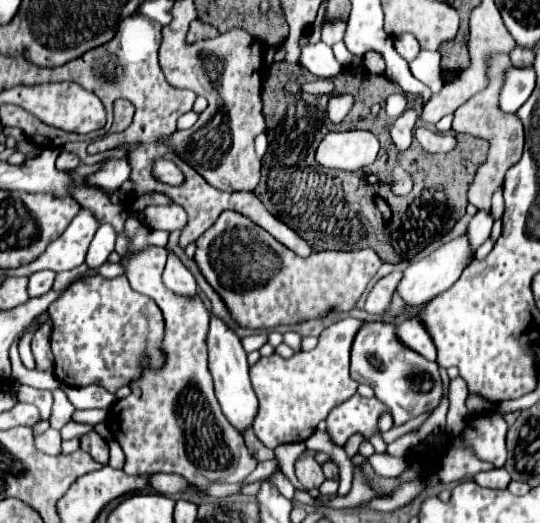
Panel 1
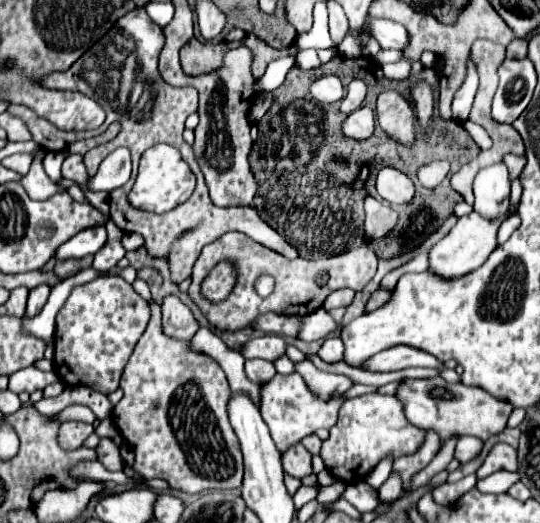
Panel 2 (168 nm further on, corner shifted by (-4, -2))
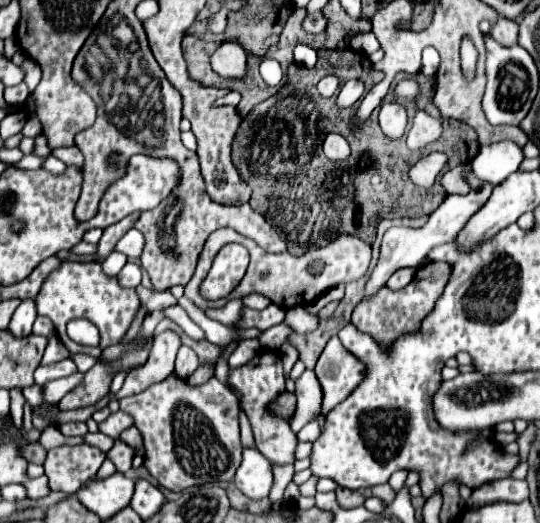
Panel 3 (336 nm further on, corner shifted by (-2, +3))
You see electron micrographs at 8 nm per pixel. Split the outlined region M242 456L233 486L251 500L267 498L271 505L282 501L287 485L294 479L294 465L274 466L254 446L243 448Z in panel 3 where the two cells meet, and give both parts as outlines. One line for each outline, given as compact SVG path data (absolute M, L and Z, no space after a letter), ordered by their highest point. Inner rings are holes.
M254 446L243 448L242 456L242 463L233 478L233 486L248 499L269 499L274 484L273 464Z
M286 464L286 466L272 465L274 484L272 486L272 490L270 491L270 498L268 499L271 505L284 499L284 491L287 485L293 481L295 472L296 471L293 464Z

